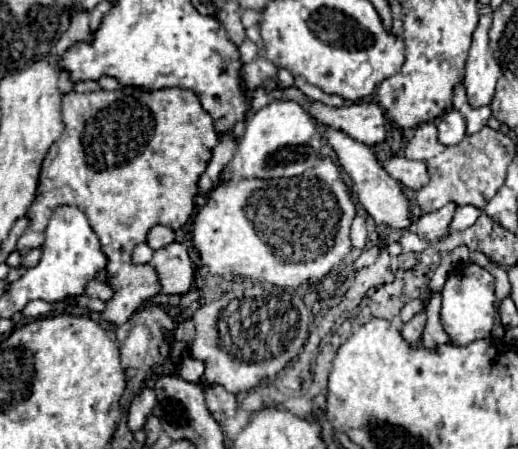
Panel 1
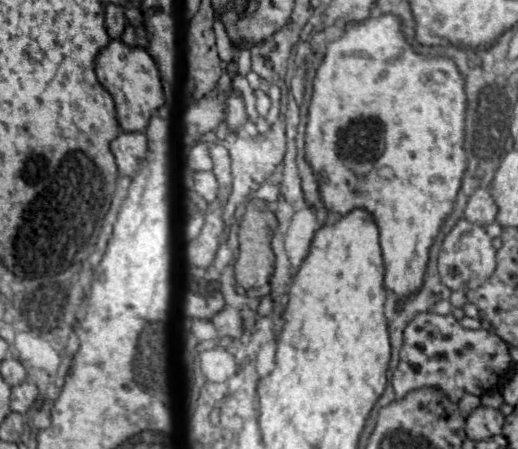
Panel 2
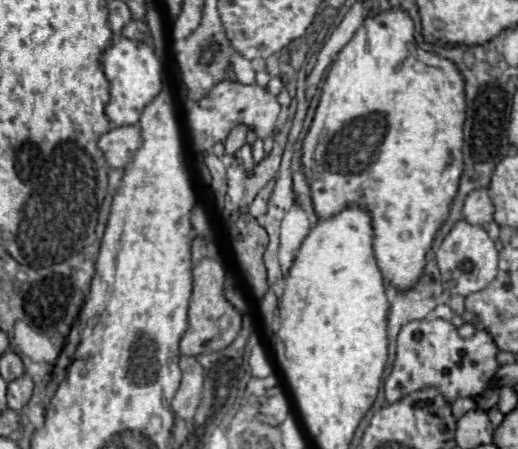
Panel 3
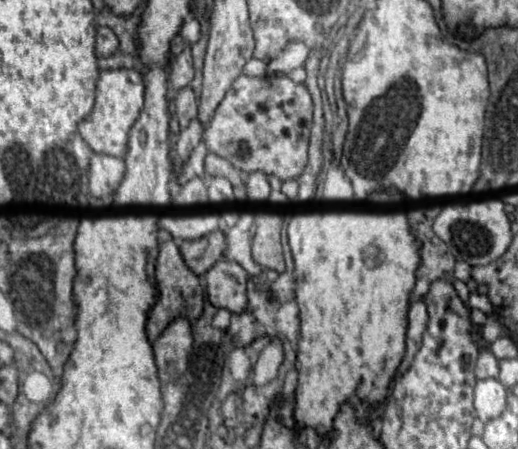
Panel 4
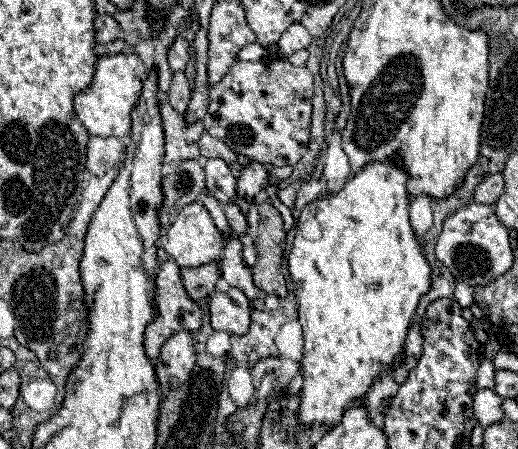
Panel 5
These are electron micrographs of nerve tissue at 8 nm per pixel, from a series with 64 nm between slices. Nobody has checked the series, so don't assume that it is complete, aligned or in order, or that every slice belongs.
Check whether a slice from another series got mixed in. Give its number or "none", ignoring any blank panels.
1

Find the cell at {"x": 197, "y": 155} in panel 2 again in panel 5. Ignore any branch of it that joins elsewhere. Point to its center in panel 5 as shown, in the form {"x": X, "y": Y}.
{"x": 220, "y": 183}

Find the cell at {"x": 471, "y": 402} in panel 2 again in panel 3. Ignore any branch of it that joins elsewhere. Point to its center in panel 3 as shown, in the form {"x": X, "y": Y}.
{"x": 462, "y": 406}

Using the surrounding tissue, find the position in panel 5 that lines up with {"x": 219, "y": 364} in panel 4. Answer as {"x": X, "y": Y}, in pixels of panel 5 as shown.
{"x": 221, "y": 381}

